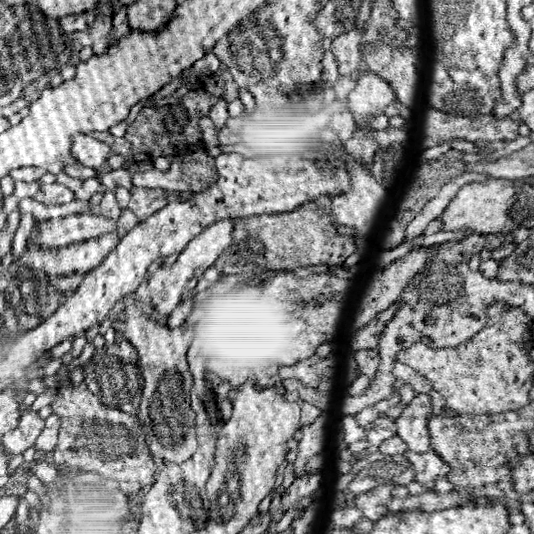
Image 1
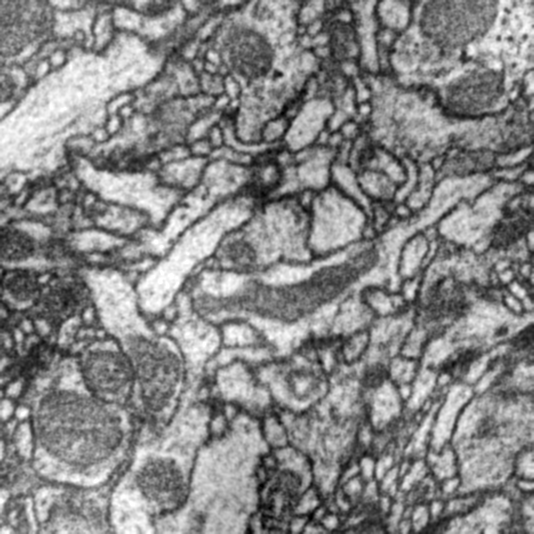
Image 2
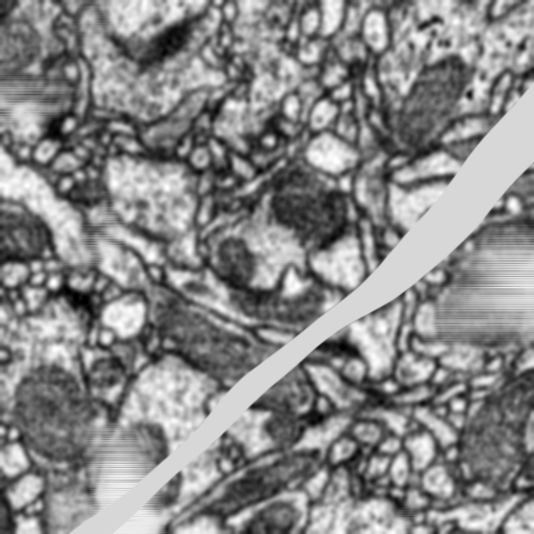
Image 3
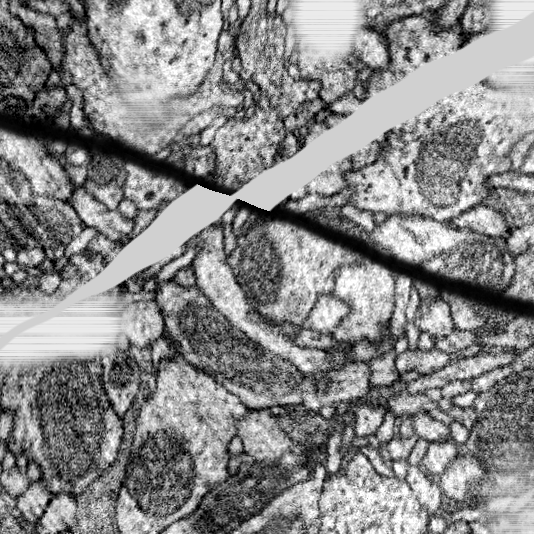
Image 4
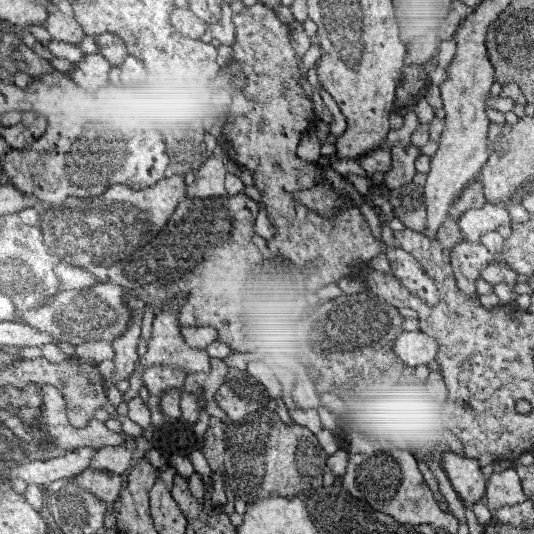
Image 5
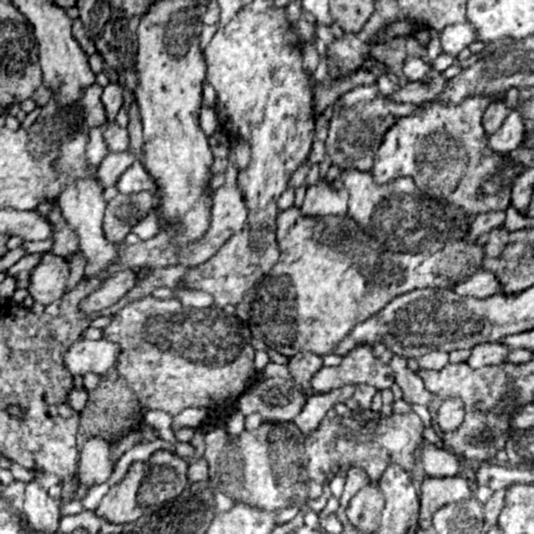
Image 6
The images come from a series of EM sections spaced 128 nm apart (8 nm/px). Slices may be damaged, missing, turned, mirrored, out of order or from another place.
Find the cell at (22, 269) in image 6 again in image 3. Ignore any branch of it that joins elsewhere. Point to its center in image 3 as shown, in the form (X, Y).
(13, 274)

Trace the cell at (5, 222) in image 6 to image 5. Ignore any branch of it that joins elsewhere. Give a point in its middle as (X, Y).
(472, 225)

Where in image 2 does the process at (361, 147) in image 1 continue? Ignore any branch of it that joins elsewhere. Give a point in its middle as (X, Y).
(345, 179)

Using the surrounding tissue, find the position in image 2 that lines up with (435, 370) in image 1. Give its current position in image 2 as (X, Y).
(462, 375)

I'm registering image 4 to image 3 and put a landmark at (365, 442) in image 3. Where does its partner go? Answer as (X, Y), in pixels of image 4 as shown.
(378, 432)

